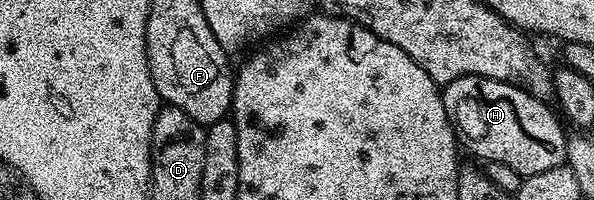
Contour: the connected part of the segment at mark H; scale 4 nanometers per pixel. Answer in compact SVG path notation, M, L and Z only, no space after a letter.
M462 75L449 85L443 86L442 92L446 115L452 121L452 128L456 131L459 144L463 148L465 145L474 156L481 157L481 162L506 163L506 167L518 171L521 178L538 175L538 171L550 171L550 167L565 164L568 137L566 132L564 133L565 126L561 118L555 112L552 114L545 102L539 101L519 84L490 79L482 75Z

